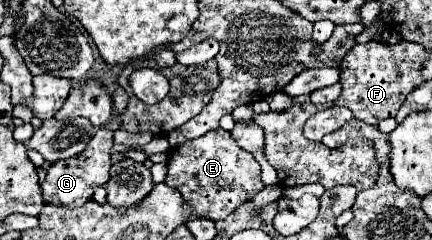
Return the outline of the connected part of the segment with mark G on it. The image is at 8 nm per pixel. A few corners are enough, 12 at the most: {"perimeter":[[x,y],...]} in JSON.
{"perimeter":[[112,130],[74,158],[54,162],[44,202],[78,208],[110,178]]}

